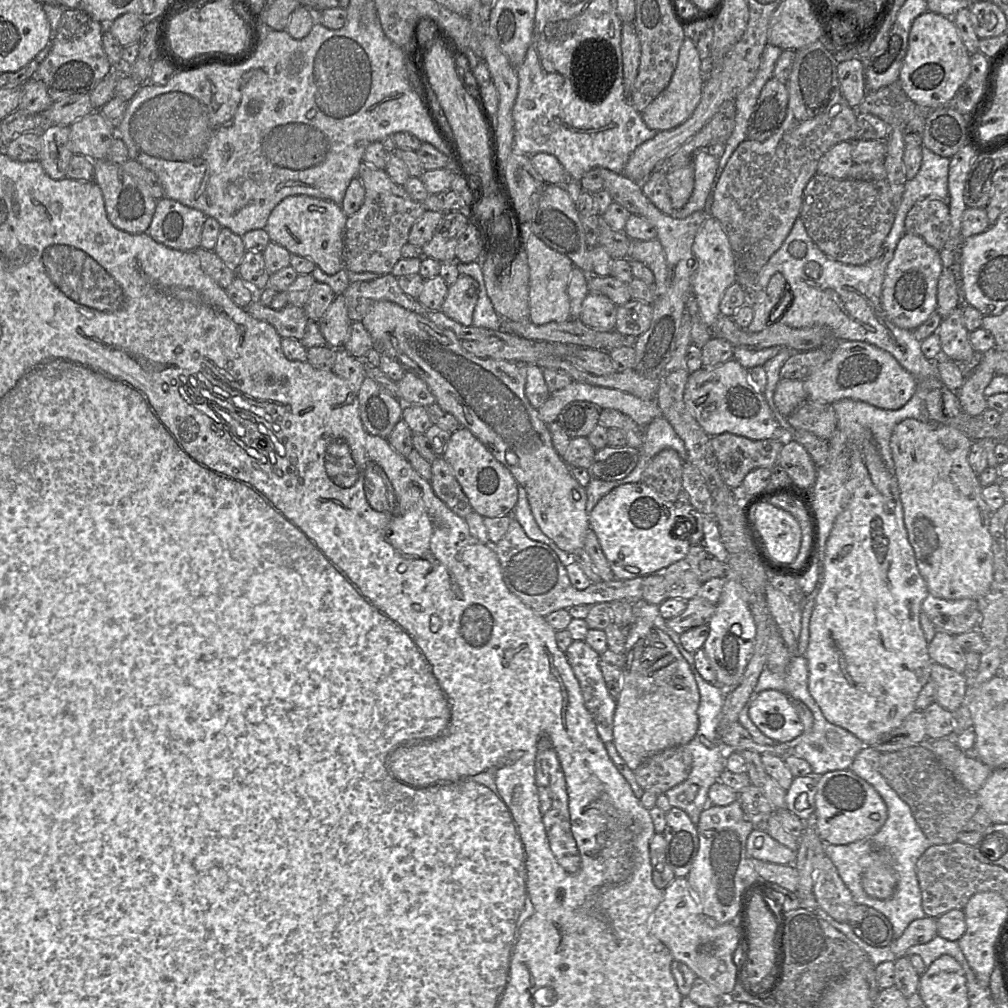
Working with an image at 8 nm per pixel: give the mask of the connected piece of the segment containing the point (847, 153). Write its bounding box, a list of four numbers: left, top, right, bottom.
[817,141,854,179]

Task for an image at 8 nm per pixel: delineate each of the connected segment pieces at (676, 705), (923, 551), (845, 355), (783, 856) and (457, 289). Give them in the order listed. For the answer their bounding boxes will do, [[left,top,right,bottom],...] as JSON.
[[613,619,700,771],[890,418,993,600],[804,341,916,410],[747,829,797,865],[441,274,478,326]]

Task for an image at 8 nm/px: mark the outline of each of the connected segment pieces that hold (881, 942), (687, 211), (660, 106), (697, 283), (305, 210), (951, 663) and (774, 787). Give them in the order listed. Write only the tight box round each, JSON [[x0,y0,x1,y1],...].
[[847,904,893,947],[674,149,718,219],[641,37,703,132],[692,215,736,327],[265,195,348,275],[928,631,966,675],[736,750,786,809]]

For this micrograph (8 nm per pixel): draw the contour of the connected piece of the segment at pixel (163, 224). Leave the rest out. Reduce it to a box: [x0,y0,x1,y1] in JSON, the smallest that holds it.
[146,197,207,251]

